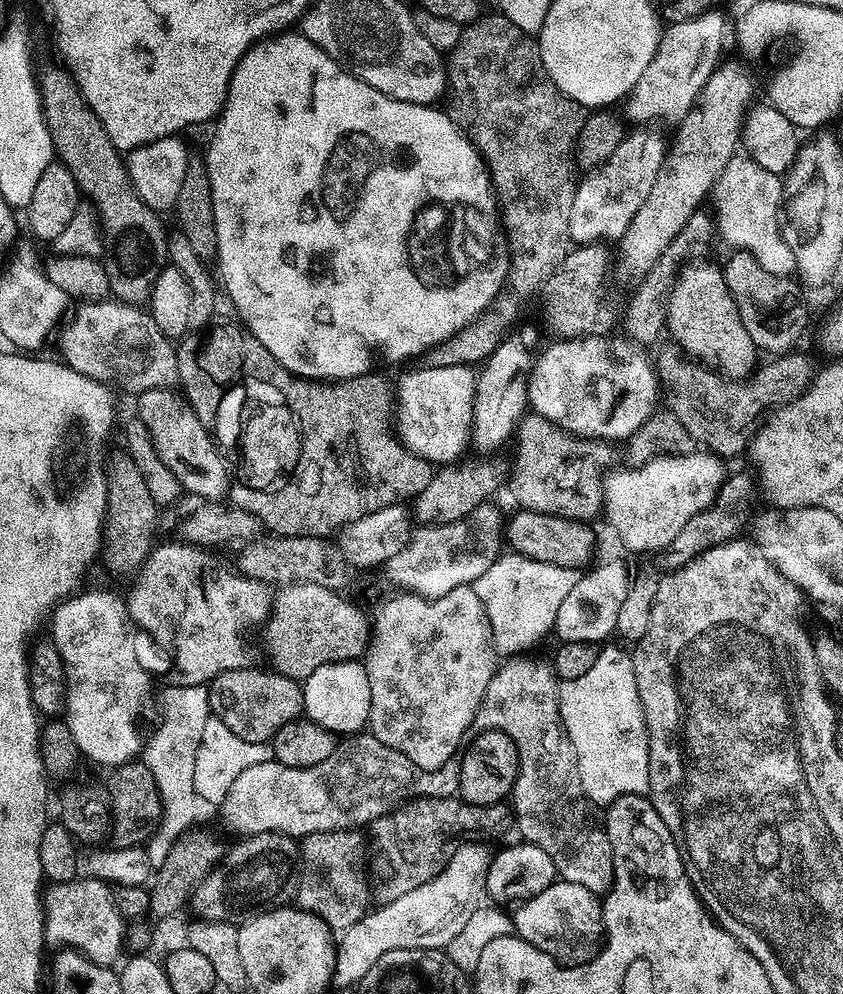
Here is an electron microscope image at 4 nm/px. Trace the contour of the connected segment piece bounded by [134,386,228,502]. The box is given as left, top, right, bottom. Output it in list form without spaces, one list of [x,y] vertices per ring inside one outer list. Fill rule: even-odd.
[[[175,387],[155,388],[135,397],[135,415],[146,424],[153,439],[158,457],[162,458],[178,480],[185,493],[193,492],[204,502],[220,502],[228,488],[228,468],[224,465],[221,449],[217,447],[213,433],[208,433],[200,416],[176,393]]]

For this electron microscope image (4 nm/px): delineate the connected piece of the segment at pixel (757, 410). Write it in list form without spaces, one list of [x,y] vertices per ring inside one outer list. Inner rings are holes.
[[[674,342],[654,356],[654,367],[659,387],[668,395],[667,411],[673,412],[686,426],[697,446],[714,456],[729,458],[751,445],[752,437],[762,421],[777,408],[782,408],[798,399],[814,379],[812,360],[800,350],[773,355],[757,367],[754,375],[741,382],[726,380],[693,360]]]

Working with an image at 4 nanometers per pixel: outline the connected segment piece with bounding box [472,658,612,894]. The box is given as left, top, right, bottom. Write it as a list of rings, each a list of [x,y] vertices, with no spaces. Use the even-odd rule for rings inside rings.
[[[514,658],[504,662],[490,678],[490,686],[486,686],[486,694],[482,698],[480,708],[474,714],[472,728],[476,732],[505,732],[510,742],[514,742],[518,757],[518,769],[524,779],[524,805],[518,808],[519,839],[525,844],[533,844],[546,854],[550,854],[550,862],[554,862],[559,879],[574,882],[574,886],[586,886],[594,894],[603,894],[612,884],[612,851],[610,838],[599,823],[592,821],[593,805],[586,799],[582,790],[582,782],[578,778],[578,762],[574,754],[574,746],[560,721],[560,694],[558,681],[549,665],[532,664],[524,658]]]

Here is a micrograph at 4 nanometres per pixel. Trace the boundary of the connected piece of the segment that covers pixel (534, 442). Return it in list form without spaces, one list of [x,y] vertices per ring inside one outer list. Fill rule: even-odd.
[[[535,414],[525,415],[521,420],[519,436],[512,492],[521,509],[583,522],[592,522],[596,515],[601,515],[604,507],[604,481],[613,467],[613,445],[609,441],[573,436],[560,425],[552,424]]]

